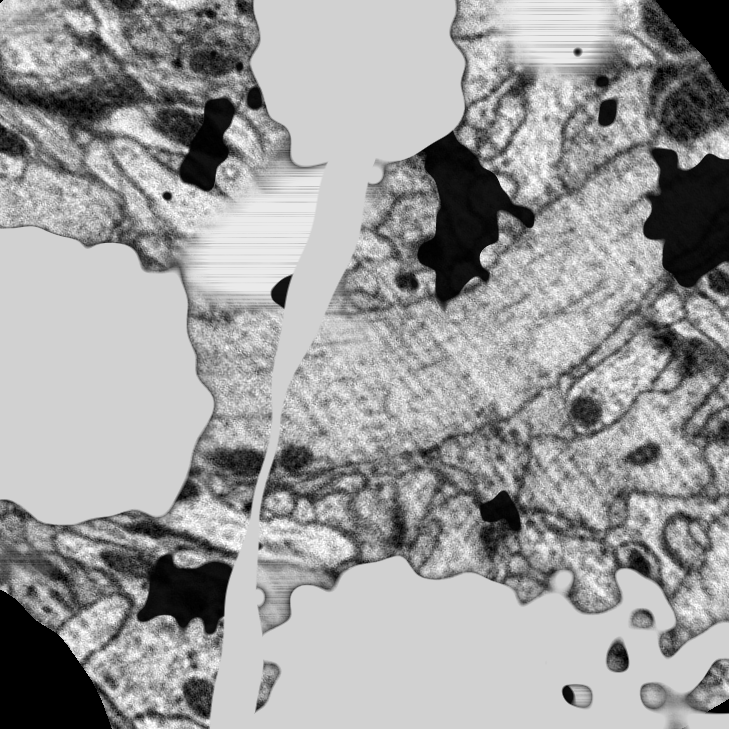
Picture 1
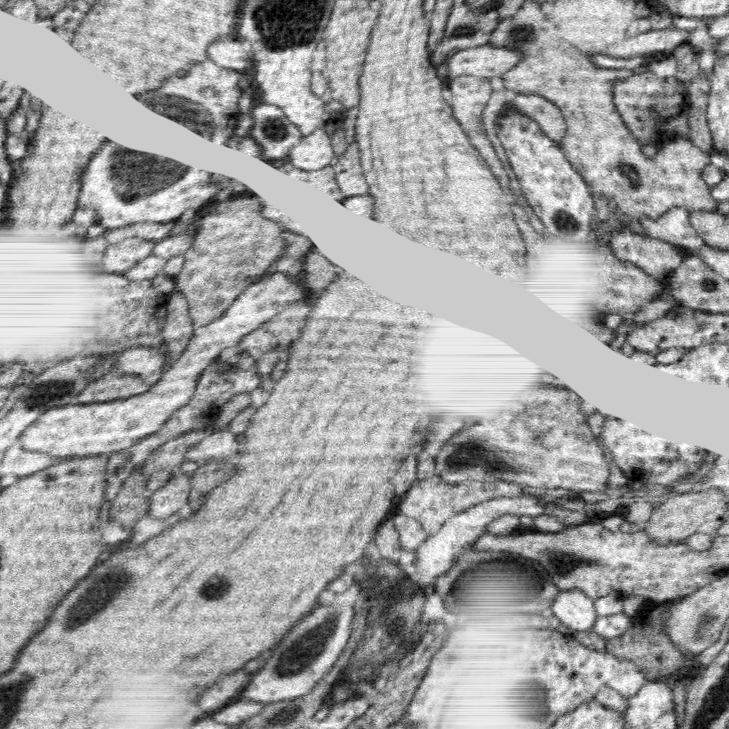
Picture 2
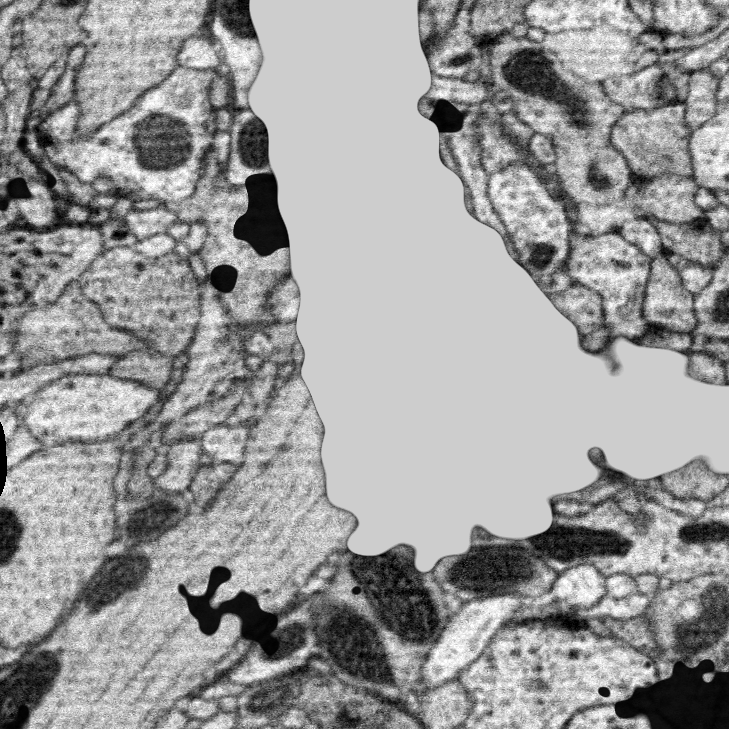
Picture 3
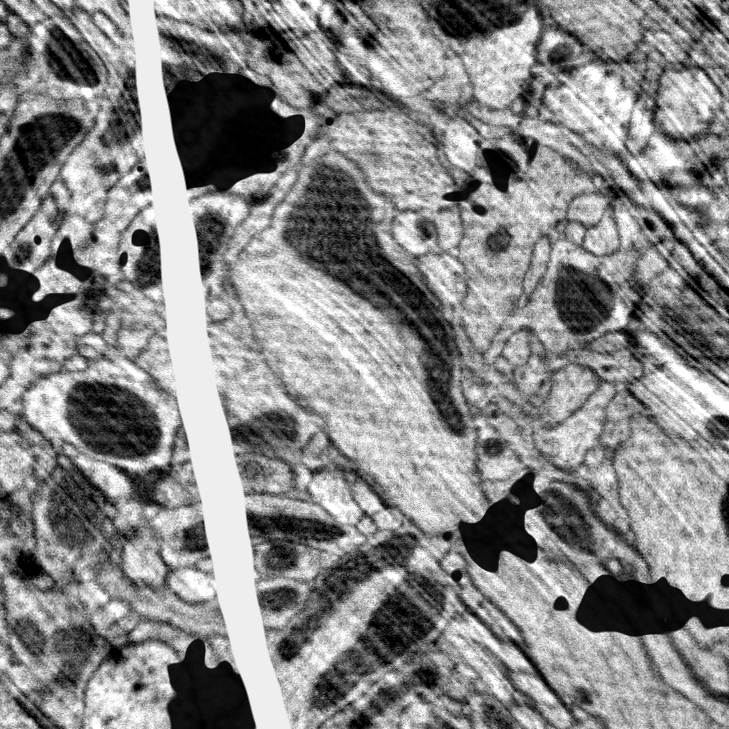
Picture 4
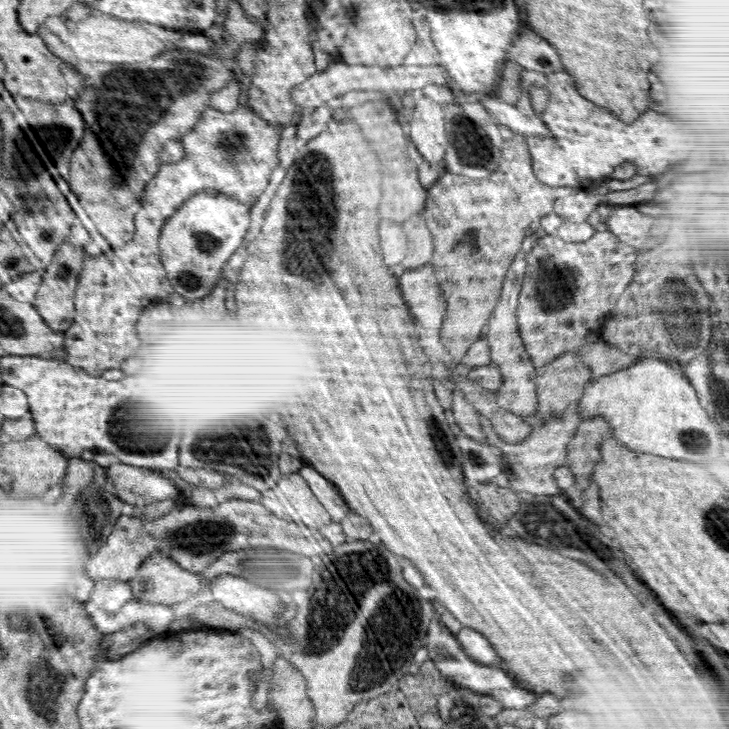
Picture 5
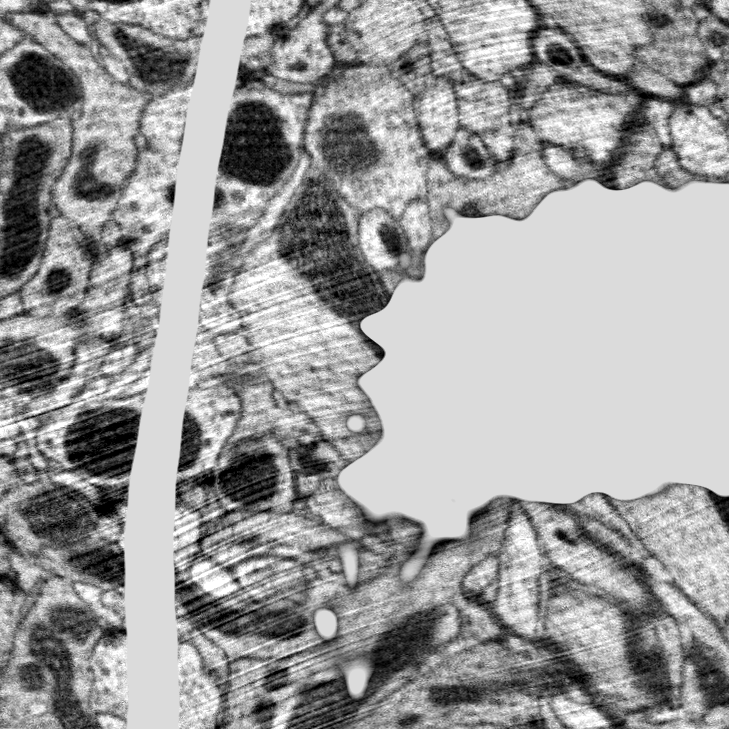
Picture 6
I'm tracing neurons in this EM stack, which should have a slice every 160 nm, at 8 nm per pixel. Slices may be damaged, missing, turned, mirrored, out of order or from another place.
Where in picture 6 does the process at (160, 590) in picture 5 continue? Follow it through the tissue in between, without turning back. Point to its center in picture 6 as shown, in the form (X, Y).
(182, 541)

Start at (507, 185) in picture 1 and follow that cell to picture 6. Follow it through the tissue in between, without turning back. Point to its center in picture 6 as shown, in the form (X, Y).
(438, 120)

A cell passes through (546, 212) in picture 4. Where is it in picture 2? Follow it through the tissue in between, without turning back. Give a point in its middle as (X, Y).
(232, 251)

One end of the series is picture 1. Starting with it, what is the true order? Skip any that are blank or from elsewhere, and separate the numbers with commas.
1, 2, 3, 5, 4, 6

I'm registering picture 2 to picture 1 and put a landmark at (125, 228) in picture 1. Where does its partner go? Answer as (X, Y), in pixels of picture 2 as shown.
(108, 479)

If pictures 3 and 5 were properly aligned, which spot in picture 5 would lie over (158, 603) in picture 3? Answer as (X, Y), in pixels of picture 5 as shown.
(564, 599)

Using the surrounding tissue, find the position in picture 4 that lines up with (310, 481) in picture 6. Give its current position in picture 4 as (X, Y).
(320, 475)

